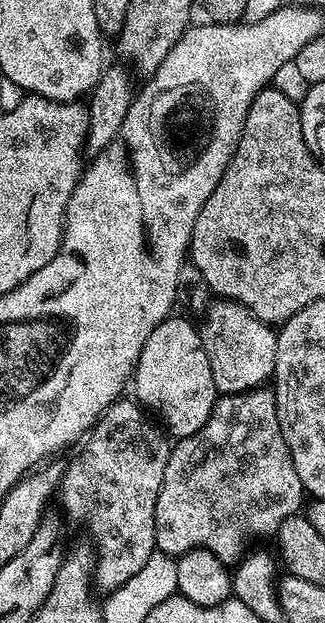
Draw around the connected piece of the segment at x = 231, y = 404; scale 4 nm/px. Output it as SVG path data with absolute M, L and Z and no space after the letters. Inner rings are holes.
M265 385L254 387L252 391L221 395L203 429L172 444L167 469L163 473L163 485L155 501L156 550L176 557L202 547L215 553L219 561L236 565L245 558L256 539L276 536L279 525L302 510L301 495L303 488L299 473L295 473L287 441L283 441L279 429L276 395Z

